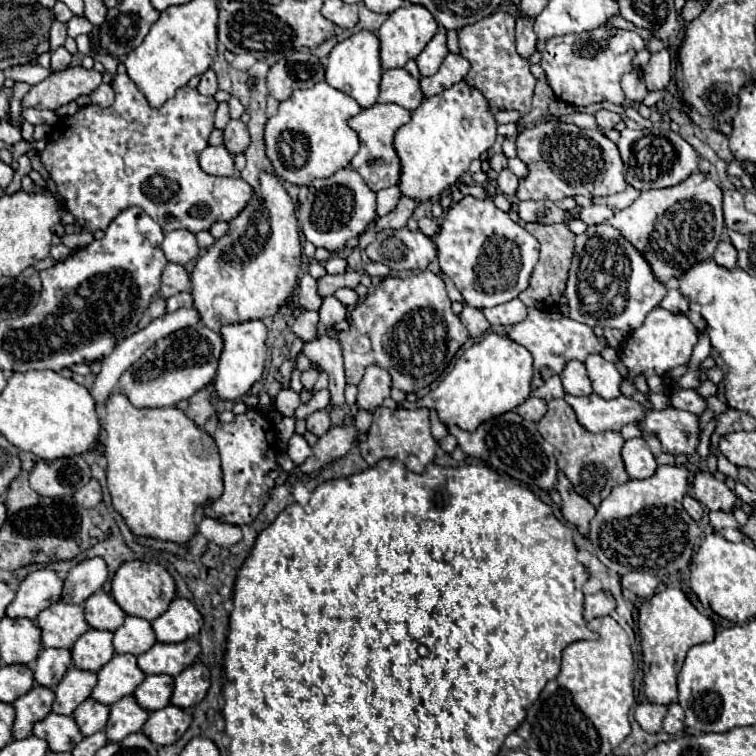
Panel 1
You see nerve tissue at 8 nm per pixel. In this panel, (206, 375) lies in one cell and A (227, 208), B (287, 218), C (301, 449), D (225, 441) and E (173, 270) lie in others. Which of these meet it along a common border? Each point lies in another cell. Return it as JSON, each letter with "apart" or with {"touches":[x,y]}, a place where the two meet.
{"A":"apart","B":{"touches":[209,327]},"C":"apart","D":"apart","E":"apart"}

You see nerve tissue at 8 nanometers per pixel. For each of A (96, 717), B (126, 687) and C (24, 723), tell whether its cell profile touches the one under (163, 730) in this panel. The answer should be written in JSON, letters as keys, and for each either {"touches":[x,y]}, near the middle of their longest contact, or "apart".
{"A":"apart","B":"apart","C":"apart"}

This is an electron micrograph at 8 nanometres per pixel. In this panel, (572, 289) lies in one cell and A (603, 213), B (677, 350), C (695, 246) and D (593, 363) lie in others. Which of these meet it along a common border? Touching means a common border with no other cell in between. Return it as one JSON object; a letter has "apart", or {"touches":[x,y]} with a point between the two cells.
{"A":{"touches":[597,223]},"B":{"touches":[644,319]},"C":{"touches":[639,251]},"D":"apart"}

